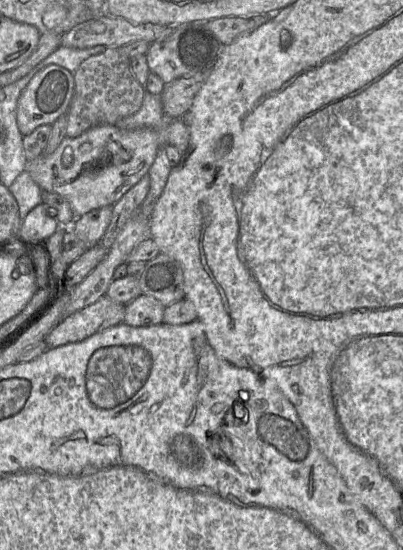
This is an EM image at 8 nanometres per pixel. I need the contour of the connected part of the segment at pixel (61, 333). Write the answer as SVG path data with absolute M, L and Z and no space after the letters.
M106 295L75 312L58 324L45 338L47 348L56 348L86 338L123 322L125 305Z

